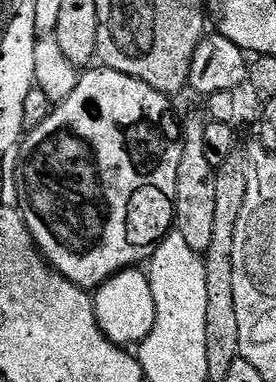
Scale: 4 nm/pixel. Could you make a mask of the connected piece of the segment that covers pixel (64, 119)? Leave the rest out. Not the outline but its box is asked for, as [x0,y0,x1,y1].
[18,68,181,292]

